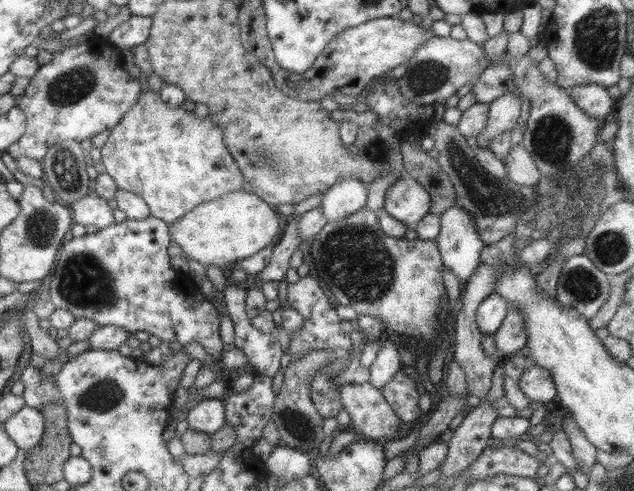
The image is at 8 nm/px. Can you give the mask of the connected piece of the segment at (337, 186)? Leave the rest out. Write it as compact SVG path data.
M347 177L335 181L331 187L322 192L321 213L327 221L337 221L359 211L367 200L366 183Z

